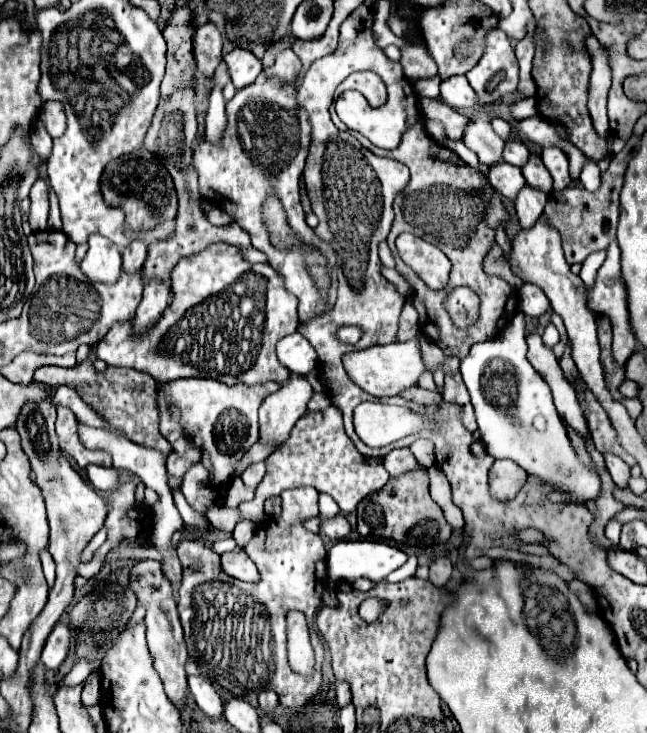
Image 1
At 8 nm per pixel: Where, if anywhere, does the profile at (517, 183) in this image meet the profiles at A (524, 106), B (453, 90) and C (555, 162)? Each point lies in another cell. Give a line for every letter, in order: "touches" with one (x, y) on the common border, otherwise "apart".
A: apart
B: apart
C: apart

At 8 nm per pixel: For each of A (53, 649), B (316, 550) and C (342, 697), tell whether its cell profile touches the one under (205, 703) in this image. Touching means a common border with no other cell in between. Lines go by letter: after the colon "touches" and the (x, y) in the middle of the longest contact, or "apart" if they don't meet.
A: apart
B: touches (207, 678)
C: apart

